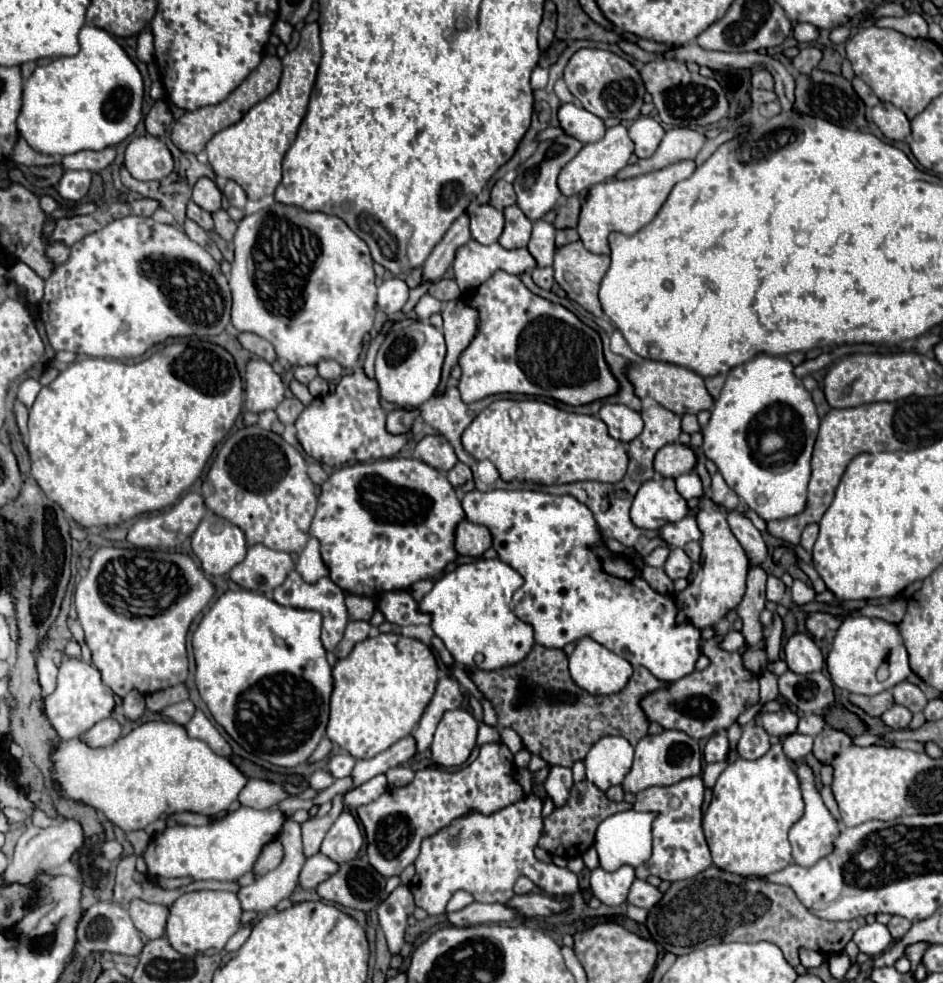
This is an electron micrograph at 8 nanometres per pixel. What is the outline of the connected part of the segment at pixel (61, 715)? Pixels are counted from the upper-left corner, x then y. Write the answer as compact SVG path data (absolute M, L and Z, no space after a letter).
M64 659L58 669L56 689L54 689L54 693L44 695L42 703L44 703L42 711L48 719L48 723L52 725L52 729L58 733L58 737L76 739L84 731L88 731L94 723L108 719L112 715L114 707L118 707L122 701L118 695L112 693L112 689L108 689L102 683L100 673L94 665L84 663L82 659Z

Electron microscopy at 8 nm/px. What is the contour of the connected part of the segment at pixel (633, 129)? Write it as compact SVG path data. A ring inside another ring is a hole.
M638 117L630 125L628 133L630 133L630 139L636 145L636 151L634 153L640 159L650 157L658 149L660 141L664 137L664 129L662 129L662 125L654 117Z

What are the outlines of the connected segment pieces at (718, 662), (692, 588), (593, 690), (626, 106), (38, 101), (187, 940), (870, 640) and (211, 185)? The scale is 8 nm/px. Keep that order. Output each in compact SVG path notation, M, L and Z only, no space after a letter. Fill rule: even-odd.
M714 639L704 641L702 651L710 659L710 665L704 671L694 671L670 687L662 687L642 697L640 705L648 721L656 721L664 729L684 731L694 739L708 739L714 733L728 729L746 707L758 701L758 681L744 669L738 651L724 651L714 643Z
M700 509L696 513L696 521L702 533L702 563L694 581L682 593L676 595L676 603L680 607L680 623L692 621L698 629L704 629L716 625L730 609L736 609L742 601L748 575L748 557L738 545L738 539L732 535L724 513L716 509Z
M590 637L576 643L576 649L568 661L574 683L590 695L620 693L632 677L632 665L626 659L598 645Z
M604 49L576 51L564 69L564 81L570 93L582 103L582 107L602 119L618 117L620 121L634 121L640 115L640 107L644 105L646 87L640 77L640 71L630 61L612 51Z
M84 25L80 29L80 51L74 57L58 57L48 65L36 67L36 71L24 83L22 111L18 117L18 131L26 143L46 155L70 155L84 149L102 151L106 147L122 143L130 137L142 119L144 83L138 67L116 43L116 39L100 27Z
M196 891L178 897L168 915L166 939L182 955L196 953L220 953L226 941L238 931L242 907L236 893L230 891Z
M846 617L842 625L838 627L832 647L826 657L826 667L830 673L830 679L834 685L840 689L846 689L850 693L860 693L860 695L876 695L886 689L892 689L900 681L906 681L908 675L912 673L908 665L908 653L902 643L902 637L898 633L898 627L876 617ZM880 665L886 665L890 675L884 681L876 679L876 669Z
M200 177L200 179L196 181L194 189L192 189L192 201L194 201L198 207L214 213L214 211L220 209L222 193L220 193L220 189L216 187L216 183L214 183L212 179Z

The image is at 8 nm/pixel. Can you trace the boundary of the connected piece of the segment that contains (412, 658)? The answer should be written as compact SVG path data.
M380 633L378 637L360 641L346 659L340 659L332 667L332 679L334 685L330 697L330 719L326 735L334 745L348 751L354 759L370 759L386 751L396 741L408 737L416 729L426 705L430 703L430 697L434 695L438 667L432 651L422 641L394 633Z

